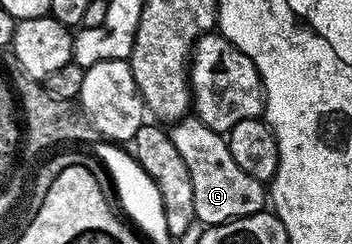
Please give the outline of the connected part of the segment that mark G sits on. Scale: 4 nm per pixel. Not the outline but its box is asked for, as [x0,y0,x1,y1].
[169,116,269,227]

